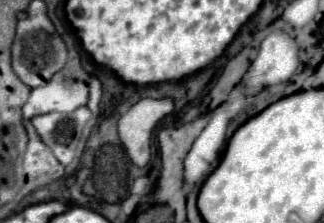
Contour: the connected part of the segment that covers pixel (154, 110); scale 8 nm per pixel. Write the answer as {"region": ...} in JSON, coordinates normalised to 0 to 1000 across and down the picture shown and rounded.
{"region":[[[441,439],[367,529],[367,619],[404,726],[441,753],[466,700],[466,601],[485,556],[534,502],[534,448]]]}

